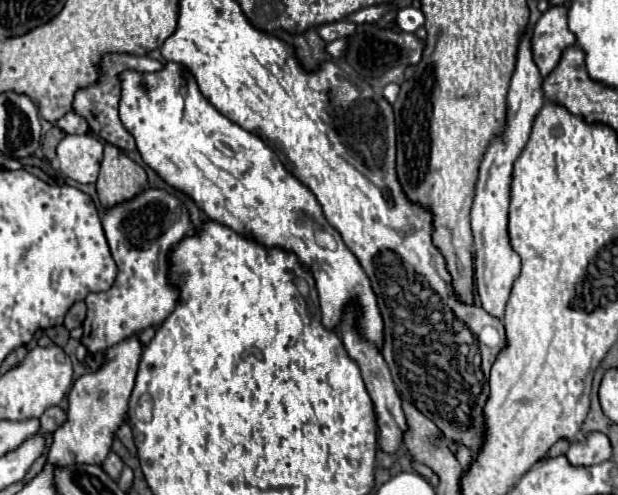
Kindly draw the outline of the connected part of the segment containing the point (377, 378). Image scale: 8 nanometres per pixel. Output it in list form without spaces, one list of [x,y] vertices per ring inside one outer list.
[[[348,308],[344,314],[344,322],[340,324],[340,332],[338,336],[344,342],[344,348],[348,352],[348,356],[352,360],[356,360],[360,372],[362,372],[362,380],[366,384],[366,390],[374,402],[374,412],[376,412],[376,420],[378,420],[378,430],[380,430],[380,438],[378,438],[378,446],[380,450],[384,450],[386,454],[396,454],[400,446],[404,446],[404,434],[408,432],[408,424],[406,424],[406,416],[402,410],[402,398],[392,382],[392,376],[388,372],[388,366],[384,364],[382,354],[372,348],[372,344],[360,340],[360,334],[356,332],[356,312],[354,308]]]

